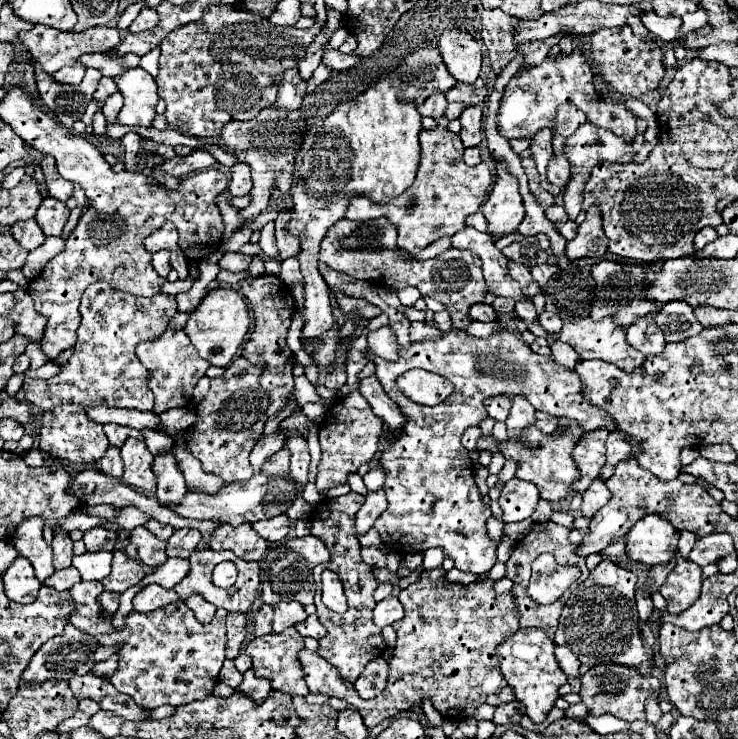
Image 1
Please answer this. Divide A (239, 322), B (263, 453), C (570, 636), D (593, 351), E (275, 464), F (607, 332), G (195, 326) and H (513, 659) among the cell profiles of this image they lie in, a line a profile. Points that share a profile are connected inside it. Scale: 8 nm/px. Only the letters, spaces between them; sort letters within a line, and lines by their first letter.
A G
B
C
D F
E
H

